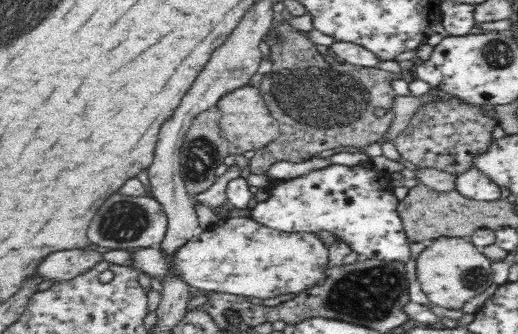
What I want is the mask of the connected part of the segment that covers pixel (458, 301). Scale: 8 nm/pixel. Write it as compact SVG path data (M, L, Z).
M436 238L416 256L417 281L429 301L446 309L462 309L468 300L484 292L494 282L490 271L493 261L478 251L478 246L465 238Z

